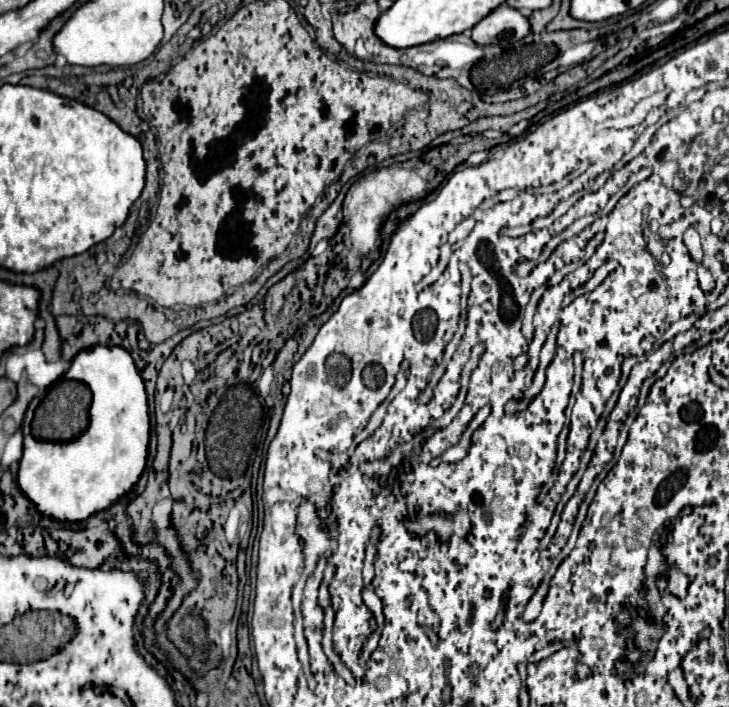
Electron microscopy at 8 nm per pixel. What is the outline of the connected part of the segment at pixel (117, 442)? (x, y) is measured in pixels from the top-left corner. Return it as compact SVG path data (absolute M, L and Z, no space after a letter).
M94 346L82 350L72 358L64 378L80 380L92 390L88 428L68 442L36 440L30 430L34 400L24 420L24 454L18 468L18 484L38 506L40 514L80 522L106 510L138 482L148 456L150 416L144 382L126 348Z

